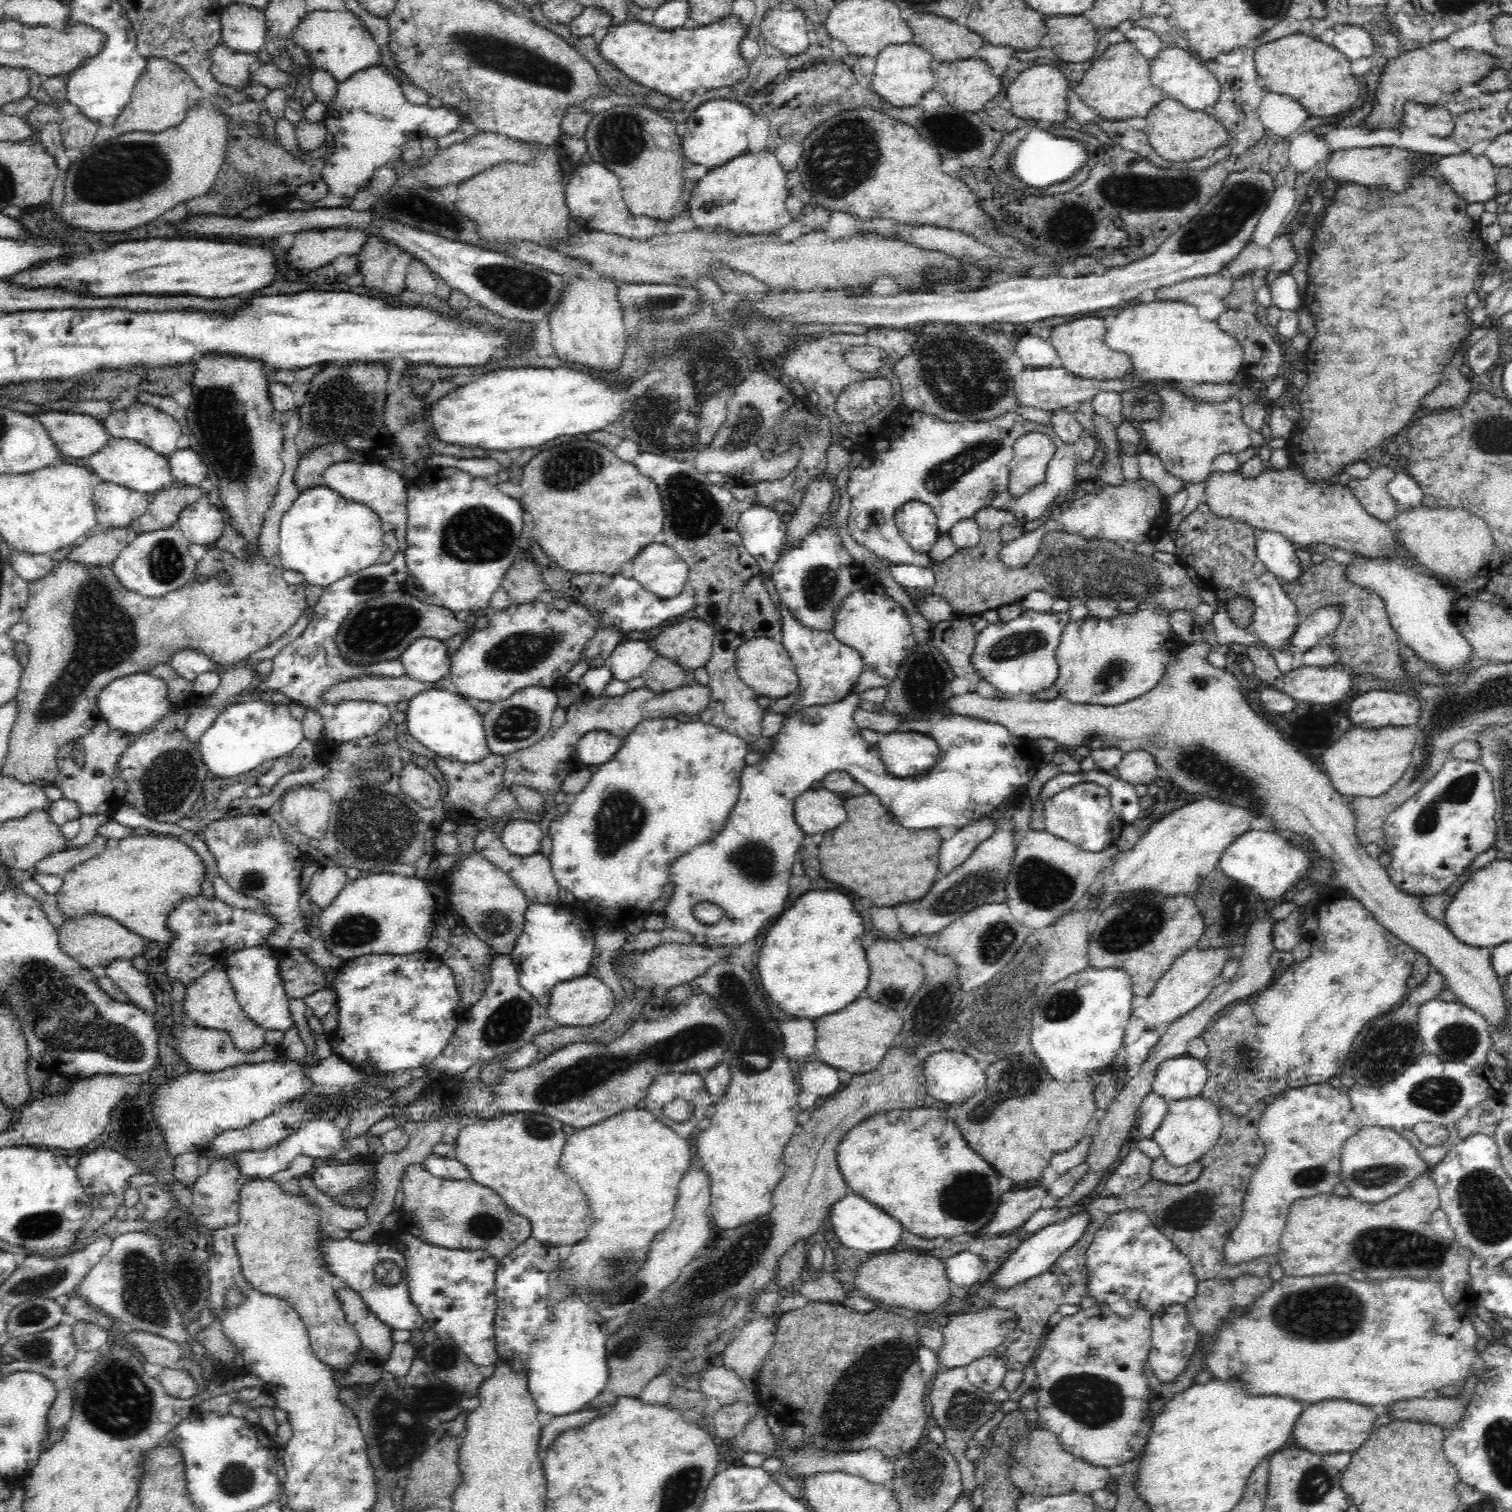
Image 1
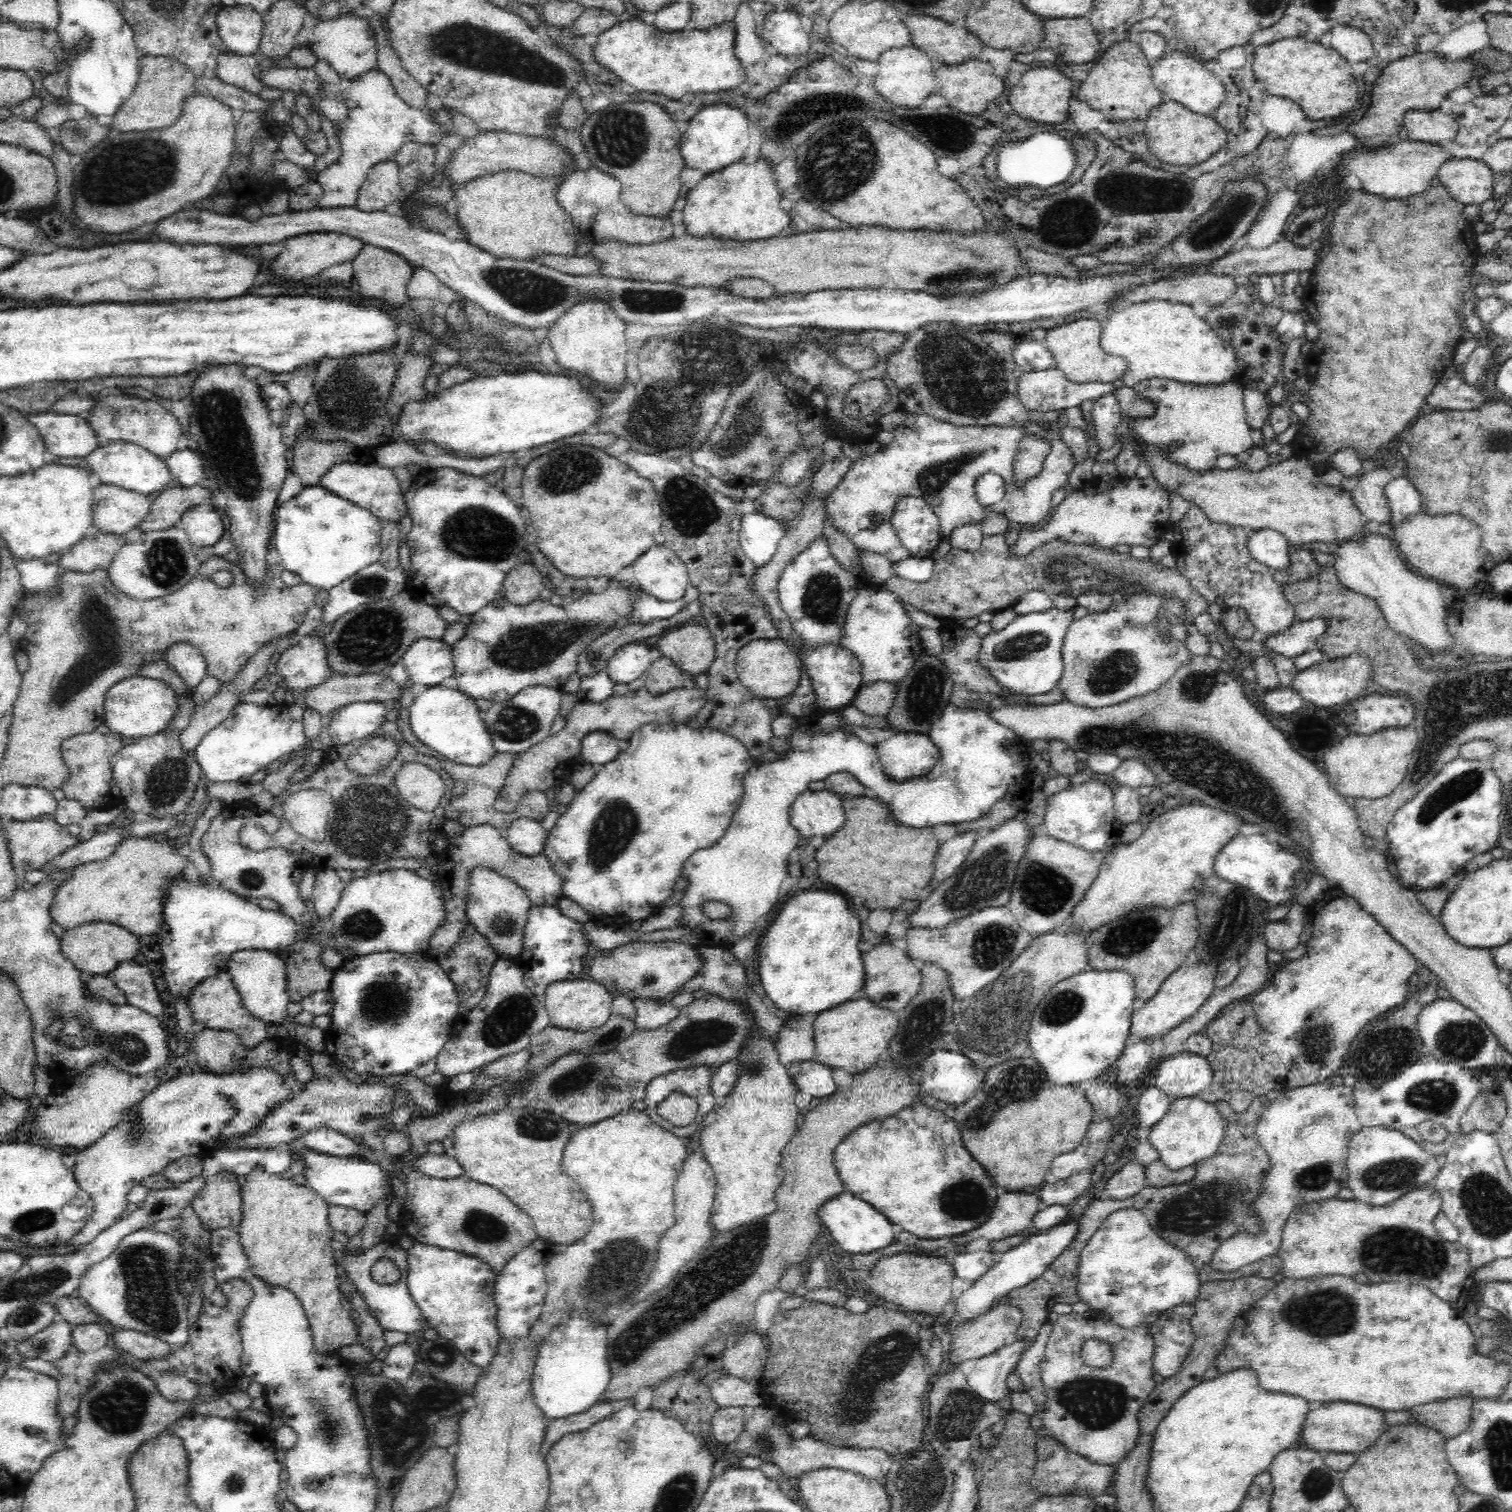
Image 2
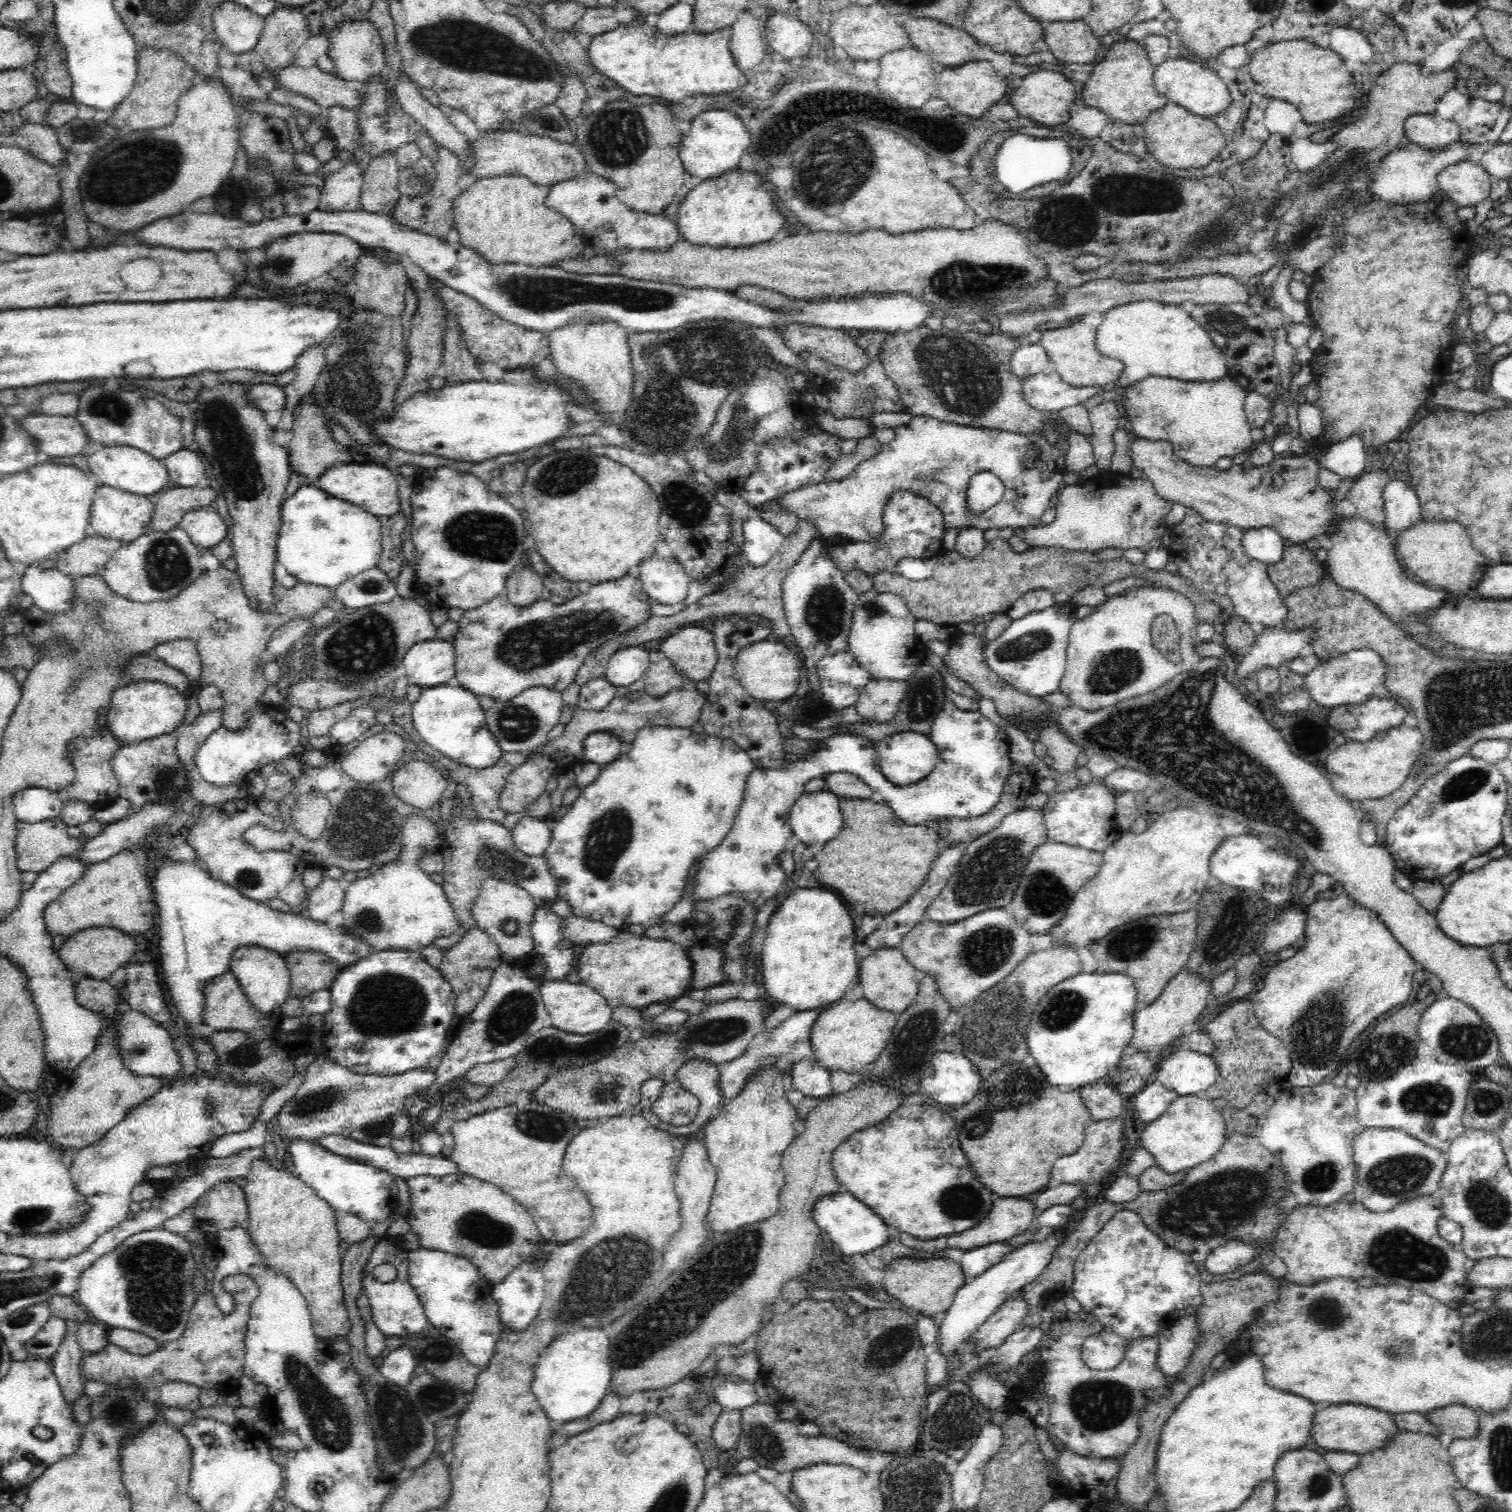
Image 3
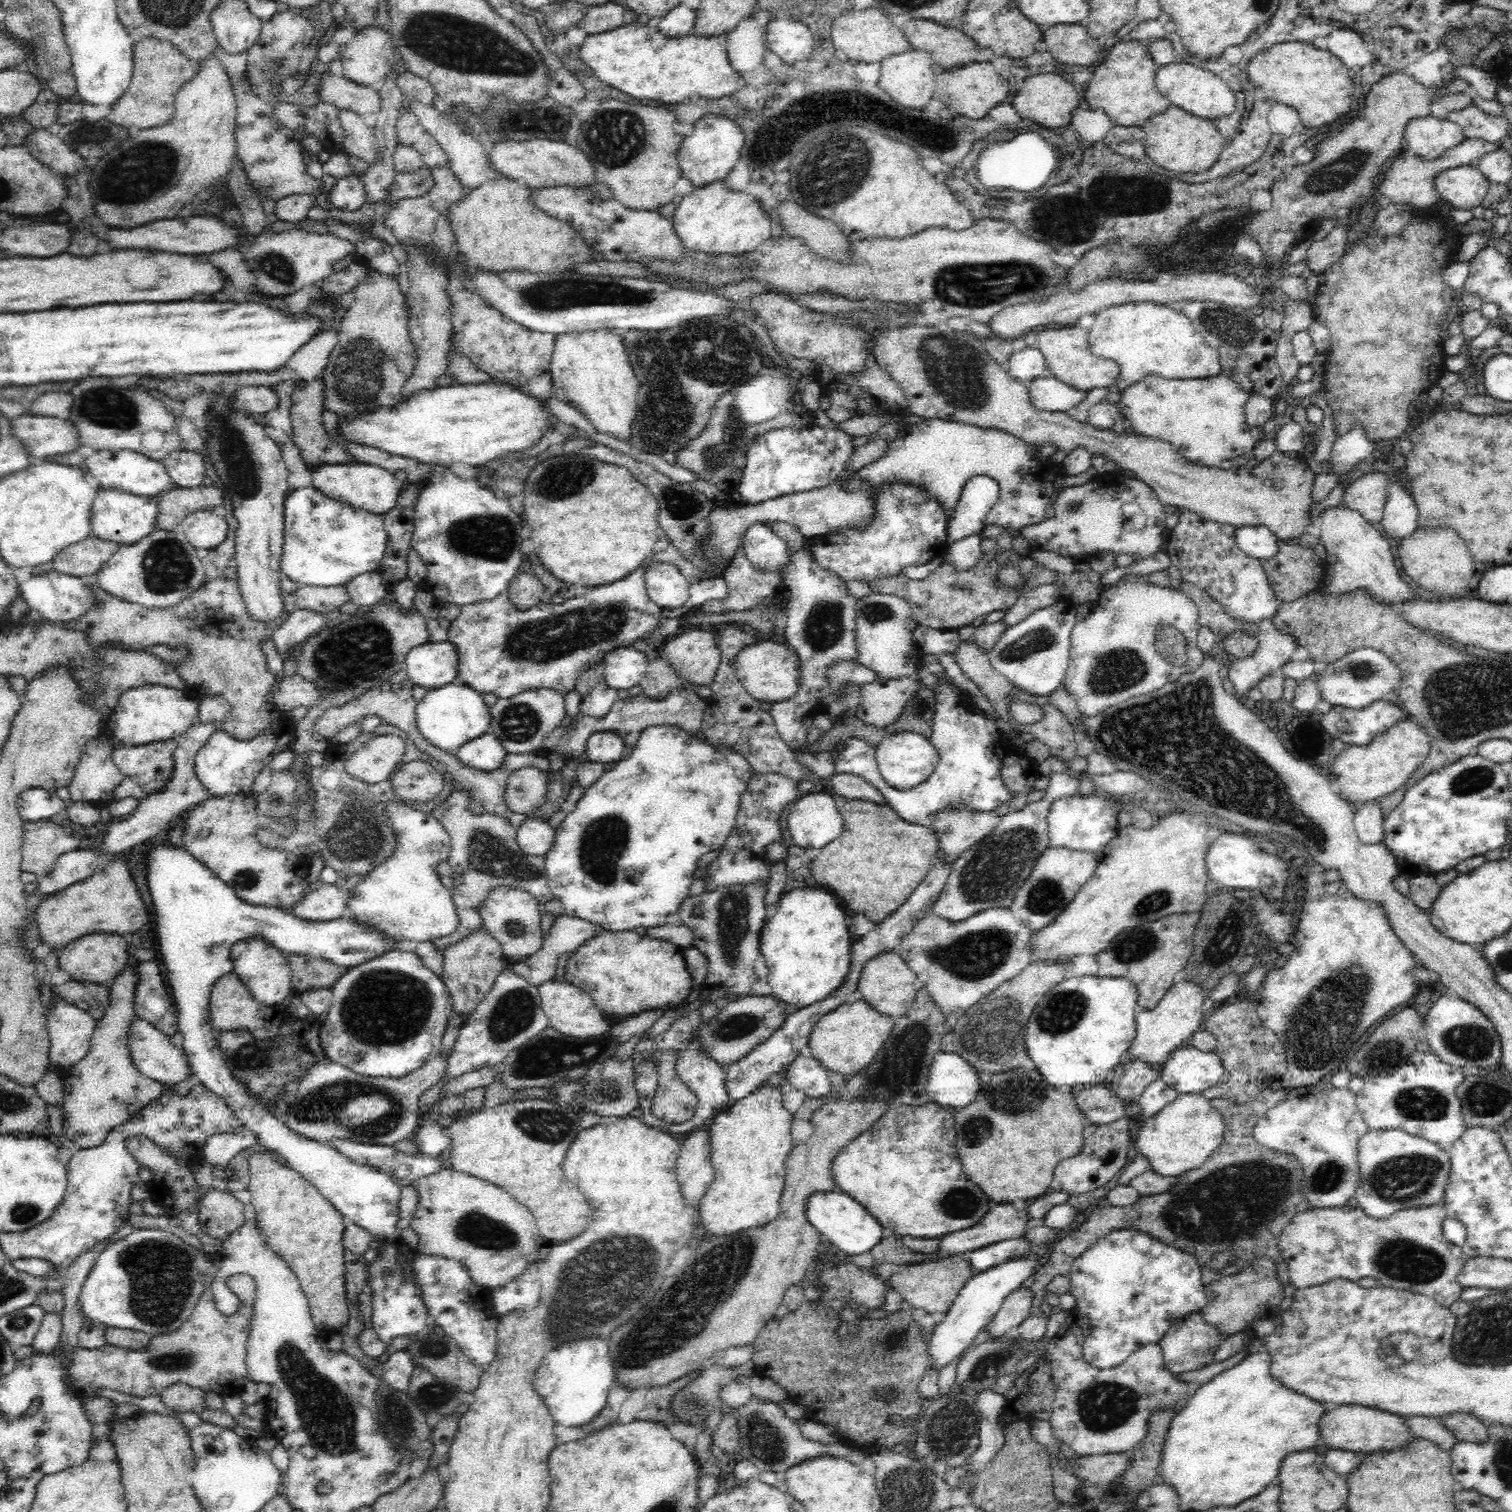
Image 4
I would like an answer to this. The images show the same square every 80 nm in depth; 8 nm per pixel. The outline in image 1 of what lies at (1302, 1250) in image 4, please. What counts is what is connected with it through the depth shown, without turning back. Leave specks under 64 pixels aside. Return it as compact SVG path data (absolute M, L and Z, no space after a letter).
M1422 1175L1420 1178L1416 1178L1414 1182L1406 1187L1406 1190L1402 1190L1400 1194L1388 1198L1386 1202L1380 1202L1378 1204L1370 1204L1361 1202L1353 1197L1340 1198L1333 1193L1320 1194L1312 1198L1300 1198L1297 1202L1294 1202L1290 1208L1290 1213L1287 1216L1287 1221L1282 1232L1279 1251L1274 1255L1278 1259L1279 1266L1283 1270L1283 1274L1286 1276L1293 1276L1296 1278L1305 1276L1326 1275L1336 1272L1336 1274L1350 1274L1352 1270L1360 1270L1368 1276L1369 1280L1379 1280L1382 1278L1414 1278L1422 1279L1422 1281L1436 1281L1440 1285L1440 1291L1444 1299L1451 1305L1452 1308L1458 1308L1460 1302L1462 1303L1469 1296L1469 1285L1471 1283L1471 1276L1469 1275L1469 1262L1471 1261L1471 1255L1467 1253L1467 1249L1462 1248L1455 1241L1449 1242L1437 1236L1430 1225L1431 1214L1440 1209L1439 1202L1439 1189L1433 1182L1433 1179L1429 1175Z

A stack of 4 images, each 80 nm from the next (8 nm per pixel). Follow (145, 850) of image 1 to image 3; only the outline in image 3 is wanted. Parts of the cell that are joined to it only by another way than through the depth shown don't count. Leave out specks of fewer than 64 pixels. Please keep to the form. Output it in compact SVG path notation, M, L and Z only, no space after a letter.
M144 850L120 851L100 864L91 864L58 898L54 898L42 910L46 933L53 936L65 936L89 929L90 927L116 927L127 935L138 935L152 928L154 920L154 902L150 890L150 876L146 880L146 854Z

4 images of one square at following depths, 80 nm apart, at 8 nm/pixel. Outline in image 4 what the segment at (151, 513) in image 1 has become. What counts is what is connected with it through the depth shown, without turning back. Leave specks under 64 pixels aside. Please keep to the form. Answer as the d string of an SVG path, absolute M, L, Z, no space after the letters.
M203 485L198 486L197 488L182 489L175 488L169 490L161 500L158 501L158 516L157 521L155 522L156 529L168 530L171 531L176 524L180 524L182 519L187 514L192 514L194 511L199 510L213 510L216 506L220 506L224 502L223 491L216 488L214 485L210 488L207 488Z

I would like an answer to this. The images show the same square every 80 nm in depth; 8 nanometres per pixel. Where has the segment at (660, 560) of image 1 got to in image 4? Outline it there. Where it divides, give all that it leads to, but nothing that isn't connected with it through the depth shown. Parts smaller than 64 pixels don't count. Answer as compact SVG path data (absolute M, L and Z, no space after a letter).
M663 563L649 567L644 578L649 599L661 609L674 610L688 600L691 584L677 566Z

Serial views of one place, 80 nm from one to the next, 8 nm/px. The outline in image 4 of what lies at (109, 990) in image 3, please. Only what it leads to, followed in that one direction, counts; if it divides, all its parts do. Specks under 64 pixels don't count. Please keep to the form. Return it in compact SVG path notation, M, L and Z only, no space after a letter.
M67 981L52 985L54 997L62 998L68 1005L87 1012L99 1021L106 1012L109 1000L107 984Z

